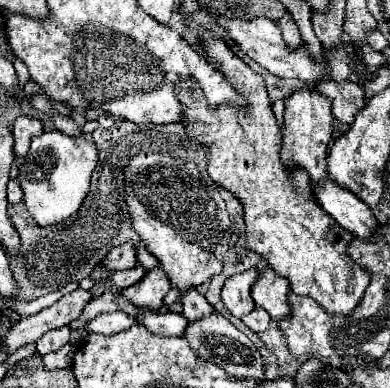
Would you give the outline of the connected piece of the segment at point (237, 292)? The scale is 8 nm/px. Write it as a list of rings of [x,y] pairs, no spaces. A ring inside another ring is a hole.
[[[249,268],[249,270],[225,280],[223,290],[221,290],[221,298],[223,298],[225,308],[235,318],[241,318],[243,314],[247,314],[255,308],[255,304],[251,300],[251,286],[257,282],[257,278],[259,278],[259,270]]]

